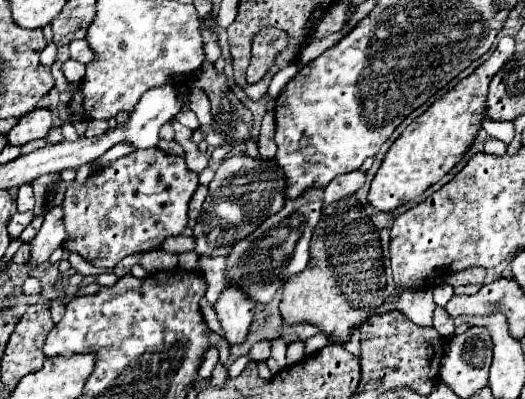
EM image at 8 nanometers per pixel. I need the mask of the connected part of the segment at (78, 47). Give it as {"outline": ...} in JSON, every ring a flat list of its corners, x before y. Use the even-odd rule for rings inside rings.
{"outline":[[75,40,69,44,69,52,71,52,71,58,81,62,81,64,91,64,95,60,95,52,91,50,89,42,87,40]]}

